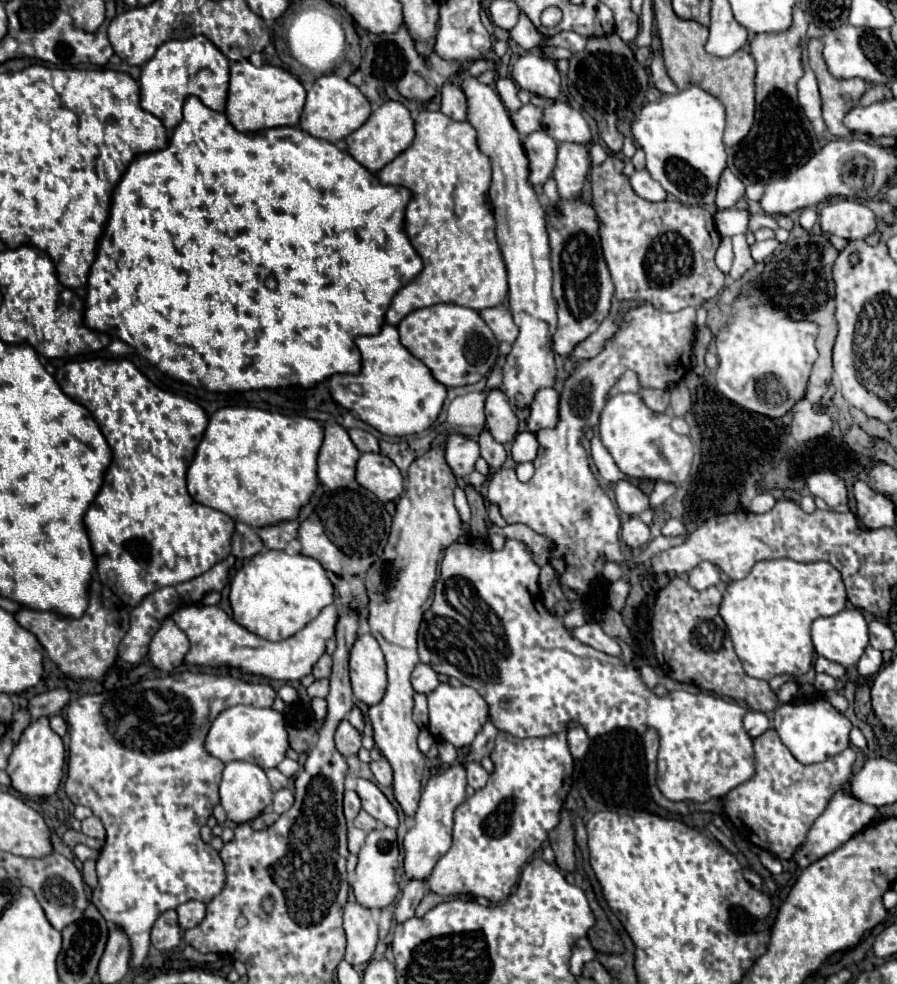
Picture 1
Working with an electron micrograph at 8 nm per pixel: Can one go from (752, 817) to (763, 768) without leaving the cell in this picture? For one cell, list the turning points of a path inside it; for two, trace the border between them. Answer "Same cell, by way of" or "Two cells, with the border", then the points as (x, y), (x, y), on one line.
Same cell, by way of (752, 813)

